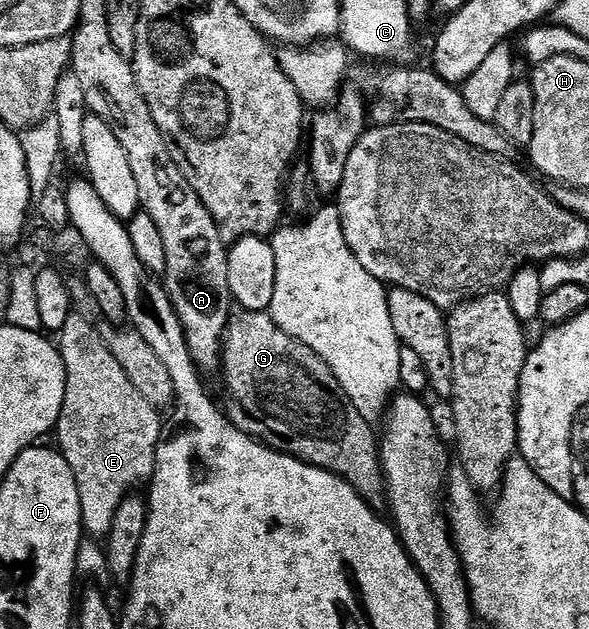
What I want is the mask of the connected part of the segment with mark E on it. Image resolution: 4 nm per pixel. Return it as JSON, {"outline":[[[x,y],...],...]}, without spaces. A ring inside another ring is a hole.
{"outline":[[[73,311],[65,321],[65,327],[59,334],[59,350],[62,355],[63,365],[66,368],[66,391],[65,403],[61,407],[61,415],[59,416],[59,424],[57,426],[57,434],[59,433],[59,442],[57,448],[62,453],[63,458],[69,463],[69,467],[73,467],[73,475],[77,479],[77,495],[81,495],[81,515],[83,516],[83,531],[86,536],[96,539],[106,538],[108,532],[113,527],[114,516],[121,507],[121,503],[127,497],[132,496],[136,492],[138,485],[146,486],[150,482],[151,476],[155,474],[155,449],[159,446],[161,438],[164,436],[163,425],[159,422],[161,417],[160,410],[155,409],[149,403],[149,399],[145,399],[138,391],[137,387],[129,380],[129,375],[125,373],[125,369],[121,367],[121,363],[113,358],[113,353],[109,351],[108,345],[105,344],[102,332],[79,311]]]}

